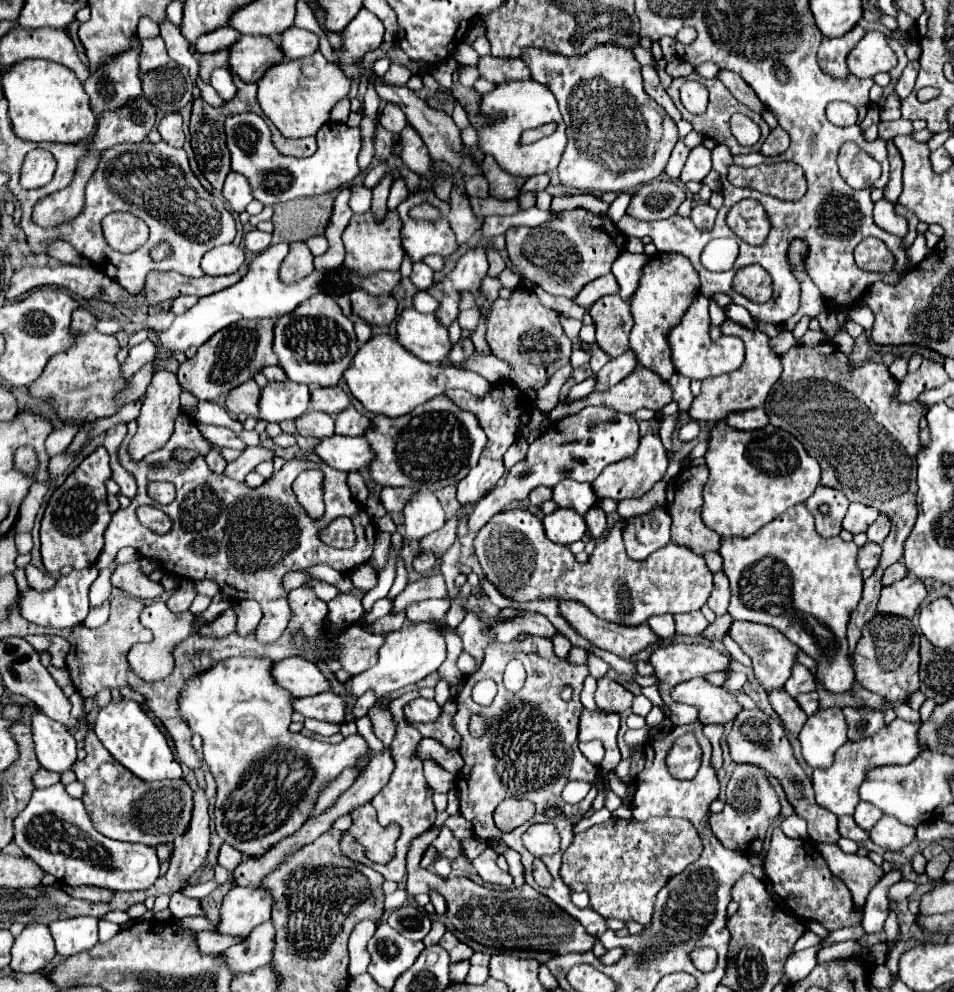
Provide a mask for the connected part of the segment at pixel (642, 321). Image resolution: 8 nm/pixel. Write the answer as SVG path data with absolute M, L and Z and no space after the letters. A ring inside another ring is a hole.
M656 253L652 263L644 267L644 275L640 279L638 291L632 295L632 315L634 315L634 329L630 333L630 349L636 355L636 361L654 371L662 381L668 381L674 373L670 347L666 345L666 335L672 325L676 325L684 311L690 307L694 293L700 291L700 279L696 277L696 269L692 267L690 259L680 253Z

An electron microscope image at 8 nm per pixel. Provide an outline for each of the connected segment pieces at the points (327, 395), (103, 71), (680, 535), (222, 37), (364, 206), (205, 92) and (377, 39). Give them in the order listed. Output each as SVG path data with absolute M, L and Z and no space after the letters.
M316 387L312 389L312 411L324 411L328 415L336 415L350 405L348 395L340 387Z
M138 47L136 51L128 51L128 55L120 55L120 59L116 59L116 63L108 63L108 67L100 67L100 71L96 71L96 75L90 75L84 83L84 89L90 97L90 105L92 109L100 115L104 111L116 111L124 105L128 105L130 101L134 101L140 93L142 93L142 81L140 81L140 67L136 63L138 59Z
M688 465L682 467L680 473L668 481L666 487L666 509L672 517L672 541L676 545L688 547L696 555L704 555L708 551L720 549L720 535L716 535L712 529L704 527L700 519L700 491L704 489L704 483L708 479L708 467L706 465Z
M224 25L224 27L218 27L206 35L200 35L194 43L196 51L200 53L216 53L220 51L222 47L228 47L232 45L236 39L240 37L240 33L232 27L232 25Z
M352 187L352 199L350 199L350 207L354 213L366 213L370 209L370 195L372 191L366 187Z
M200 75L196 77L196 85L198 85L198 89L200 89L200 97L202 97L206 103L210 103L210 105L220 105L220 103L222 103L222 99L216 95L216 91L212 91L212 87L210 87L206 81L202 81Z
M362 9L356 15L356 19L348 23L342 35L344 35L344 51L336 51L336 55L340 57L340 65L354 65L356 59L364 57L364 53L376 49L382 43L384 25L374 13Z

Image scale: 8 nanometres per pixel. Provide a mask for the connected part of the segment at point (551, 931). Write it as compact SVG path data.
M438 829L426 831L412 843L406 856L407 883L409 898L418 893L440 893L446 899L446 915L456 931L468 935L476 943L494 949L518 949L518 951L542 951L542 953L586 953L592 951L596 937L588 935L586 929L568 915L562 907L552 903L546 895L530 885L518 889L486 889L466 877L454 877L452 885L444 885L444 879L436 877L432 871L420 867L422 853L436 839Z

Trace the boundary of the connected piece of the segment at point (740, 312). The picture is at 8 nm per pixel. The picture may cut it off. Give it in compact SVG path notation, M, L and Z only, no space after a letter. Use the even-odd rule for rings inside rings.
M731 303L724 308L724 311L727 319L744 325L752 331L757 330L754 319L744 307Z

